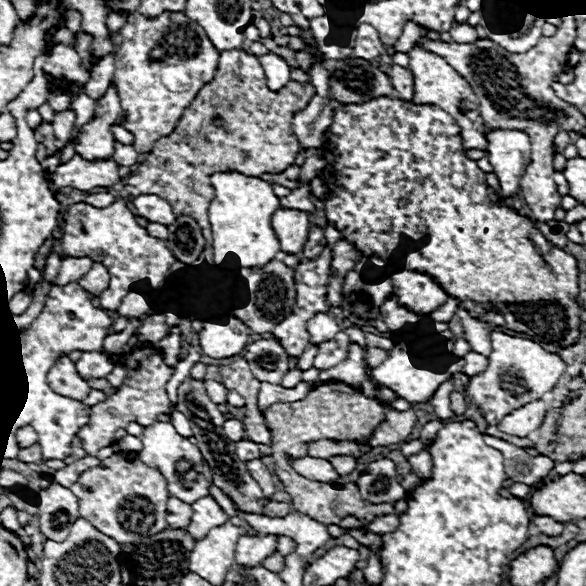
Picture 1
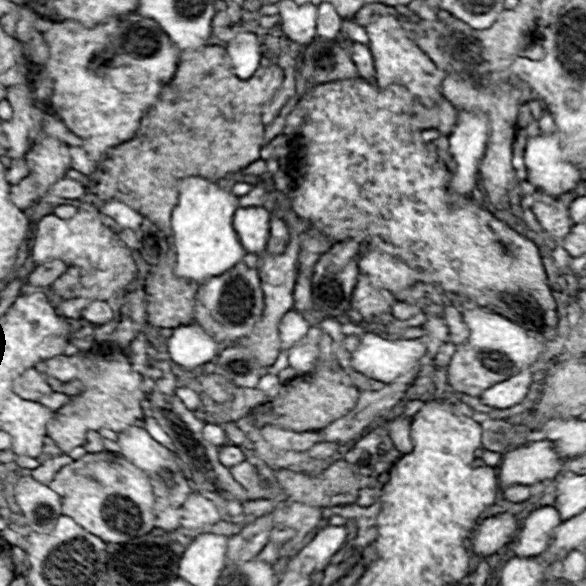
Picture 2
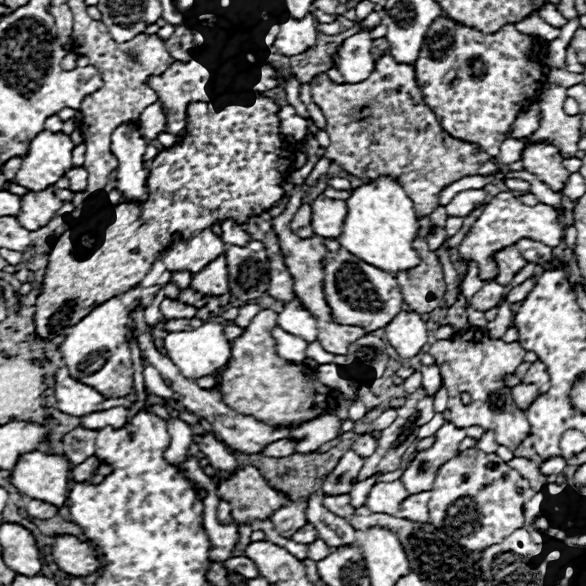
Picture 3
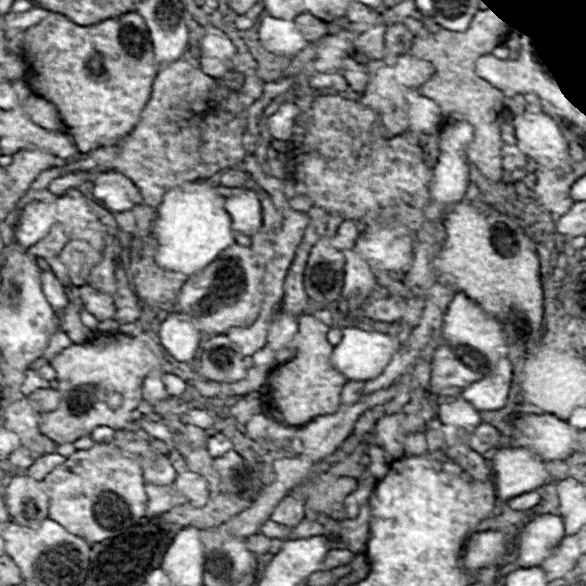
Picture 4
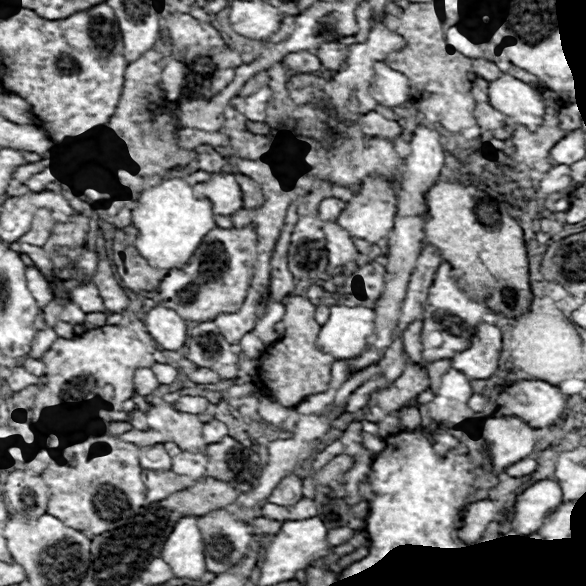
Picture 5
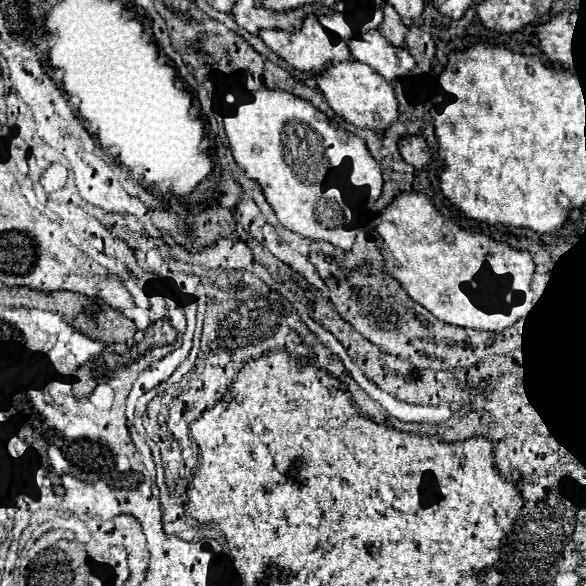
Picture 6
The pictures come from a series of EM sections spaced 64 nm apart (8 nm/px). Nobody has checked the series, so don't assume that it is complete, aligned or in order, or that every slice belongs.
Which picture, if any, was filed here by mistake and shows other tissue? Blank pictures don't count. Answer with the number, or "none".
6

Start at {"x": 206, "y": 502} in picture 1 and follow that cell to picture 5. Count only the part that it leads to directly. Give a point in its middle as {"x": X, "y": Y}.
{"x": 194, "y": 466}

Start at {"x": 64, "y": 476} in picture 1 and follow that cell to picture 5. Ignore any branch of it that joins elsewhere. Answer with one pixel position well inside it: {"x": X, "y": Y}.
{"x": 38, "y": 463}

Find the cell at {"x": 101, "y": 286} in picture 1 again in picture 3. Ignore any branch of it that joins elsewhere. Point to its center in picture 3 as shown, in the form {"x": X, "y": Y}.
{"x": 510, "y": 262}

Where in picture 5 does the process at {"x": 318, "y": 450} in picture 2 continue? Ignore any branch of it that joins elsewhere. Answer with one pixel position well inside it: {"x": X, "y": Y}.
{"x": 286, "y": 419}

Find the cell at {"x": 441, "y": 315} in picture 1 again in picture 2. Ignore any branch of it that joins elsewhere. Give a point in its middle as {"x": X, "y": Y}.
{"x": 414, "y": 294}

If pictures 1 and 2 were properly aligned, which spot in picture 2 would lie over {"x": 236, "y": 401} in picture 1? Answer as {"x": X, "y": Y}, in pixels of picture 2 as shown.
{"x": 213, "y": 408}

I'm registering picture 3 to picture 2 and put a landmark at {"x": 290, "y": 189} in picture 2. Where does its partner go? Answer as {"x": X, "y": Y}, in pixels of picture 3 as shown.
{"x": 292, "y": 184}

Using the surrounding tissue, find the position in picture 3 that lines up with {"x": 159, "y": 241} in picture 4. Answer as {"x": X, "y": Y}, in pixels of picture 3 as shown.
{"x": 419, "y": 244}

